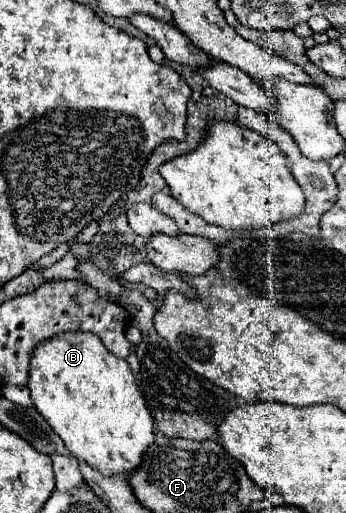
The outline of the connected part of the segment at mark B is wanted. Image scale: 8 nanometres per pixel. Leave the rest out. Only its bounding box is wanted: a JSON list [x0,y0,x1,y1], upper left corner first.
[27,332,155,476]

